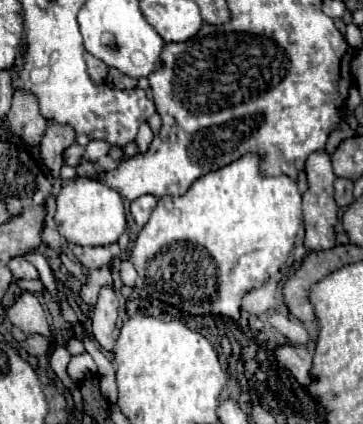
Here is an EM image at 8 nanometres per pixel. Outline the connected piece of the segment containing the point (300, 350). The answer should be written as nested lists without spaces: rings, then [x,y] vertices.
[[[291,345],[281,347],[277,351],[277,359],[293,373],[293,377],[301,385],[309,387],[309,383],[313,381],[313,371],[311,371],[313,369],[313,355],[309,353],[307,347],[291,347]]]

